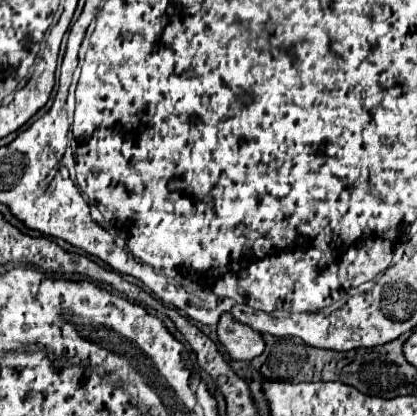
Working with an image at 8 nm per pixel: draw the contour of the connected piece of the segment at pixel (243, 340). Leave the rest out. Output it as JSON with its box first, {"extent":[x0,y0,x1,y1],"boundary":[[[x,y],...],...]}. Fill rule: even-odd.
{"extent":[217,315,265,361],"boundary":[[[223,315],[217,325],[219,341],[227,347],[231,359],[251,361],[265,349],[265,341],[261,333],[253,331],[251,327],[233,321],[229,315]]]}

